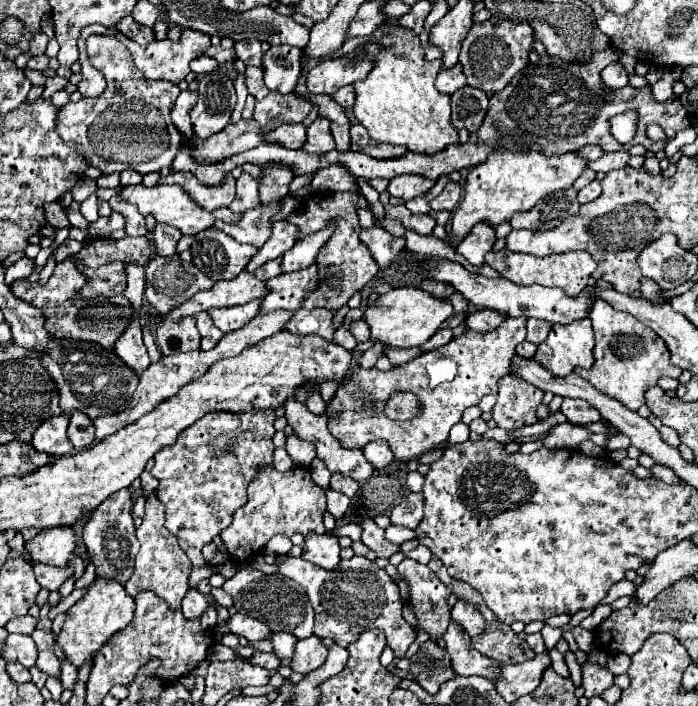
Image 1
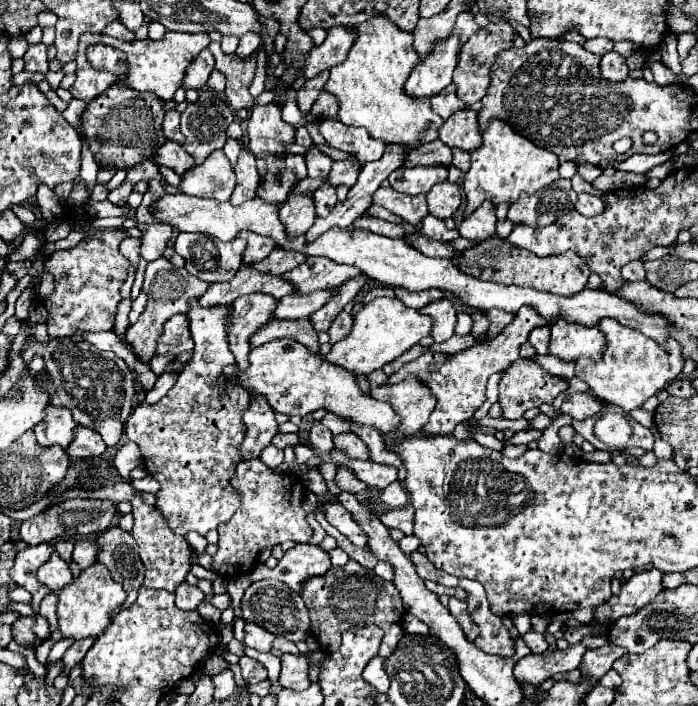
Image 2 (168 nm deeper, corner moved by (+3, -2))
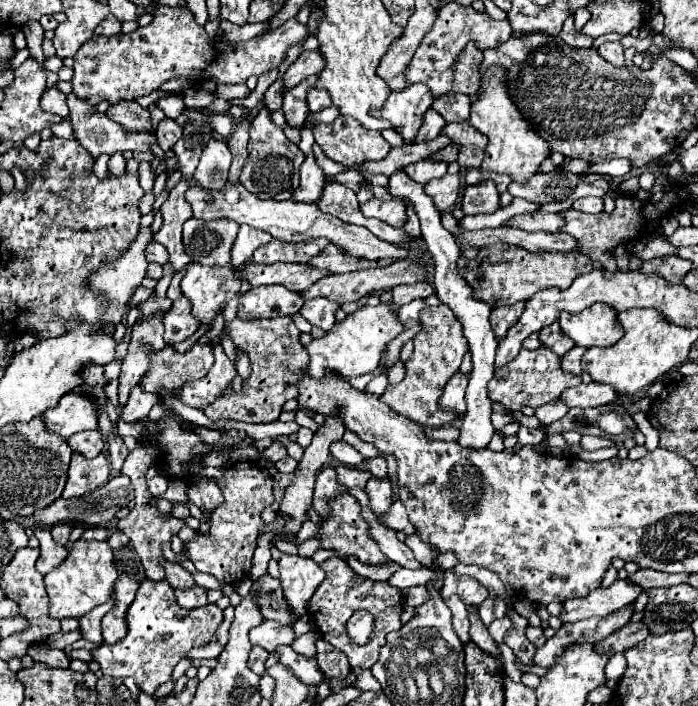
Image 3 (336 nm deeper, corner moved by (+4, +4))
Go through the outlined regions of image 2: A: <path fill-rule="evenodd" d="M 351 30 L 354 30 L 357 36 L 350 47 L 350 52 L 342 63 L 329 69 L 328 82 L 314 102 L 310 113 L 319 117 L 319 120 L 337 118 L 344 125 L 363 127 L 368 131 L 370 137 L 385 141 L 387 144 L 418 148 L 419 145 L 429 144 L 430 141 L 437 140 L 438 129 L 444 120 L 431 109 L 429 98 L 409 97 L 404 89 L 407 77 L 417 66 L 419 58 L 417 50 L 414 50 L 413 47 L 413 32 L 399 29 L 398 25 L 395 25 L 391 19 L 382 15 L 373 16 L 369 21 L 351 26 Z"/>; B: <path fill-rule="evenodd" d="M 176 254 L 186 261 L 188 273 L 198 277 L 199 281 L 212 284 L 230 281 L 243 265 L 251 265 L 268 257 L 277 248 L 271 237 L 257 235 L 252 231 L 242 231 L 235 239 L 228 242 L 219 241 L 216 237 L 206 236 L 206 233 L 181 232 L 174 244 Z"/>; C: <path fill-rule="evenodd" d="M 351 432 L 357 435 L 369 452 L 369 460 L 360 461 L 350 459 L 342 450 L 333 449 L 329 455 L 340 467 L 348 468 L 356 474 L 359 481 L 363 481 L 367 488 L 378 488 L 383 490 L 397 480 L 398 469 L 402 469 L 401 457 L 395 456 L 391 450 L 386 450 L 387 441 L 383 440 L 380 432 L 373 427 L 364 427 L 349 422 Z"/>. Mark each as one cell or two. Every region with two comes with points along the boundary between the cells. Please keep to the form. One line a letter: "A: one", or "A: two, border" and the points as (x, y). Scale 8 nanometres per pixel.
A: two, border (324, 90), (337, 100), (337, 117)
B: two, border (238, 236), (242, 237), (246, 243), (241, 255), (243, 263)
C: two, border (369, 460), (387, 464), (397, 470)

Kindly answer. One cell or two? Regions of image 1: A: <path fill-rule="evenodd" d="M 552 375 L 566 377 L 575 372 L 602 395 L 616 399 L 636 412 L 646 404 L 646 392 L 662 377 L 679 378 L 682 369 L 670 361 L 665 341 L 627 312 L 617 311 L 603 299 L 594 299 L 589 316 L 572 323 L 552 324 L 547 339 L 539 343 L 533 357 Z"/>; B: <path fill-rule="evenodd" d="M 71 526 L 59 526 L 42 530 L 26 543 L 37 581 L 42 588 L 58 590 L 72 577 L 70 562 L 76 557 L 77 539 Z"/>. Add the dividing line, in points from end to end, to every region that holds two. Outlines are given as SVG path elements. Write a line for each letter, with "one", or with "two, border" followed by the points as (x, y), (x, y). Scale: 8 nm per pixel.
A: two, border (589, 316), (594, 341), (592, 348), (593, 362), (588, 368), (577, 367), (574, 371)
B: two, border (32, 563), (40, 561), (49, 565), (69, 564)

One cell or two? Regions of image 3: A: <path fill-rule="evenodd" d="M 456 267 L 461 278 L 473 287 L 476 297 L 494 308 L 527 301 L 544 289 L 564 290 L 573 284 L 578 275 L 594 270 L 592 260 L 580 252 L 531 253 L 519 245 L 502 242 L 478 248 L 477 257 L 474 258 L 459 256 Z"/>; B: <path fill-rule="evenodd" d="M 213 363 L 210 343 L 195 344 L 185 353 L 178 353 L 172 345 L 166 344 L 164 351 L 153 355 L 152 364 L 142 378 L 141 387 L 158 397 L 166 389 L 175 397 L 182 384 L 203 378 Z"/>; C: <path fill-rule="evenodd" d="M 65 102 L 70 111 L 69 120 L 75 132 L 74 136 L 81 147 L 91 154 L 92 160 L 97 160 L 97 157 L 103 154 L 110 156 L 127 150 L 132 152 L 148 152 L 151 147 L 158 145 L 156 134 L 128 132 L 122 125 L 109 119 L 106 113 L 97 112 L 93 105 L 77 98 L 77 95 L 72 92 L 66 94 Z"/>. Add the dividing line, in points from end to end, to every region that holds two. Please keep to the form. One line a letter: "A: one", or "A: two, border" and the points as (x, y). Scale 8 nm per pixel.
A: one
B: one
C: one

